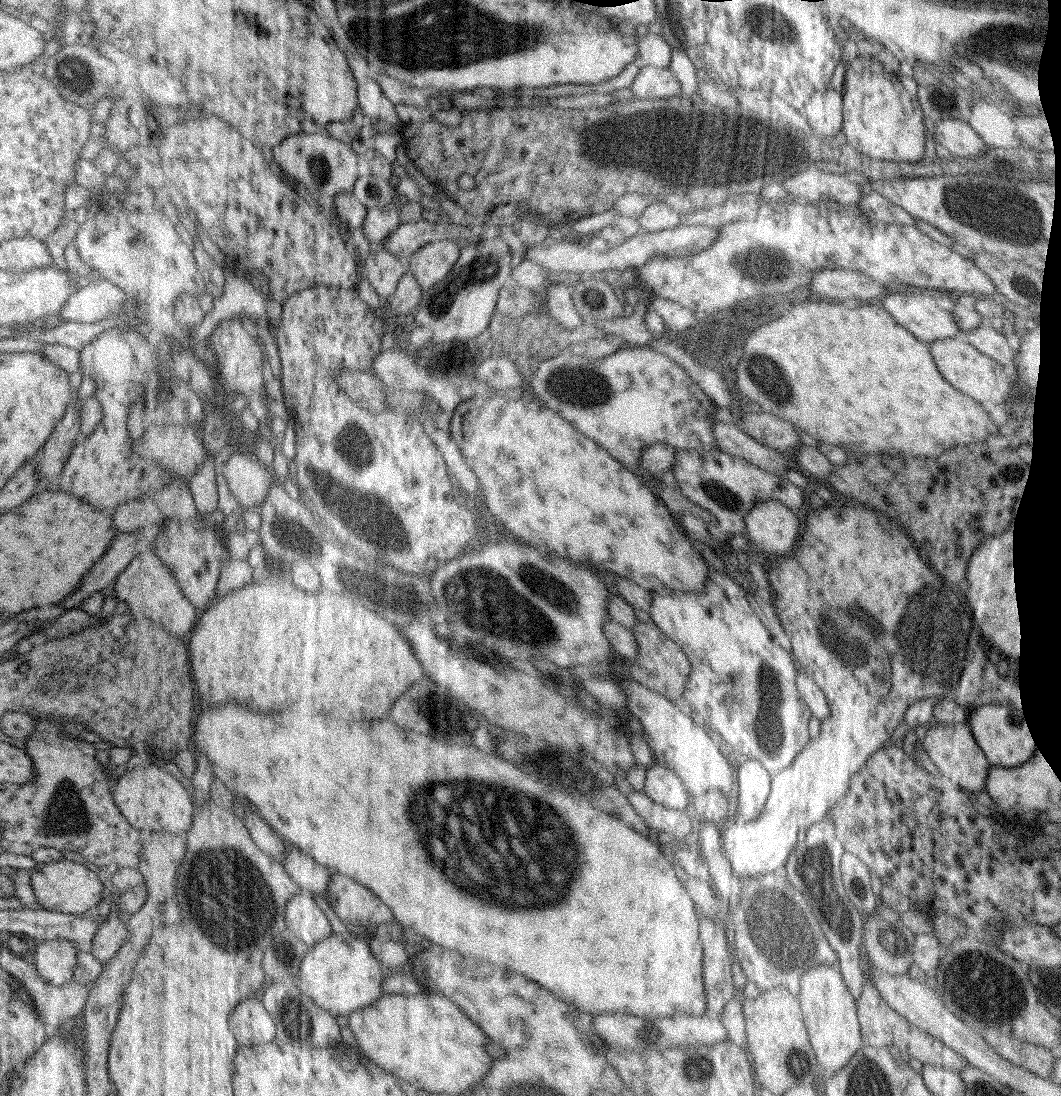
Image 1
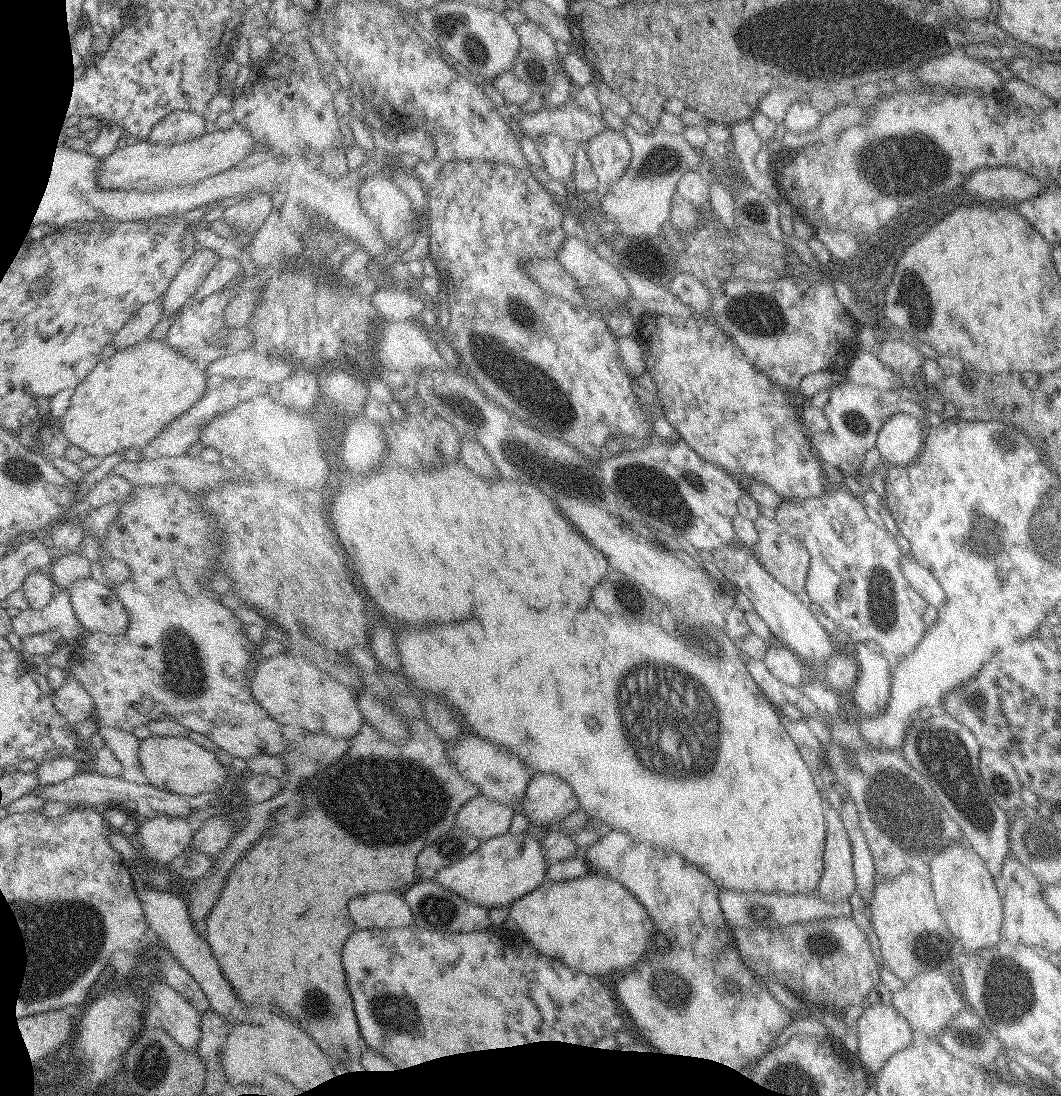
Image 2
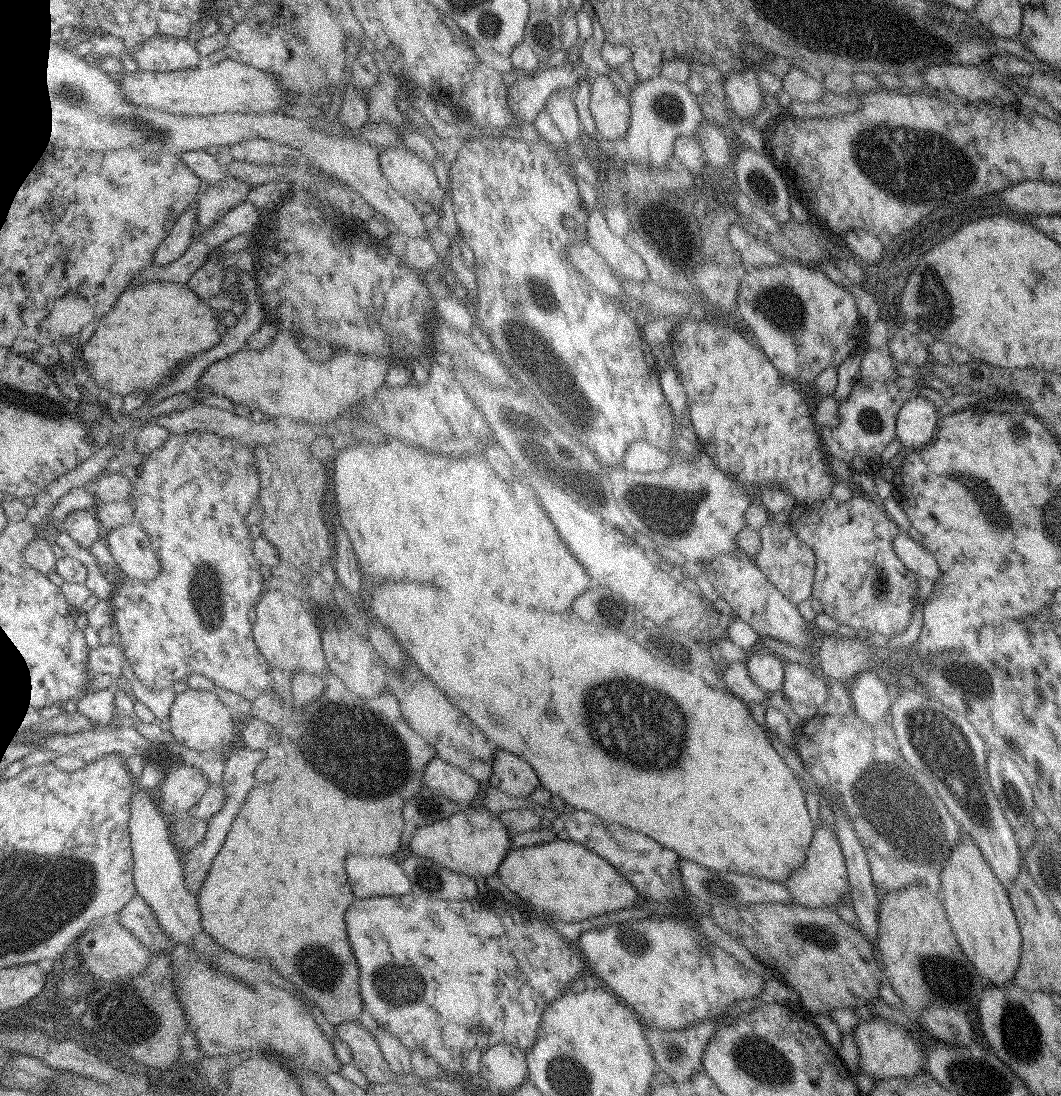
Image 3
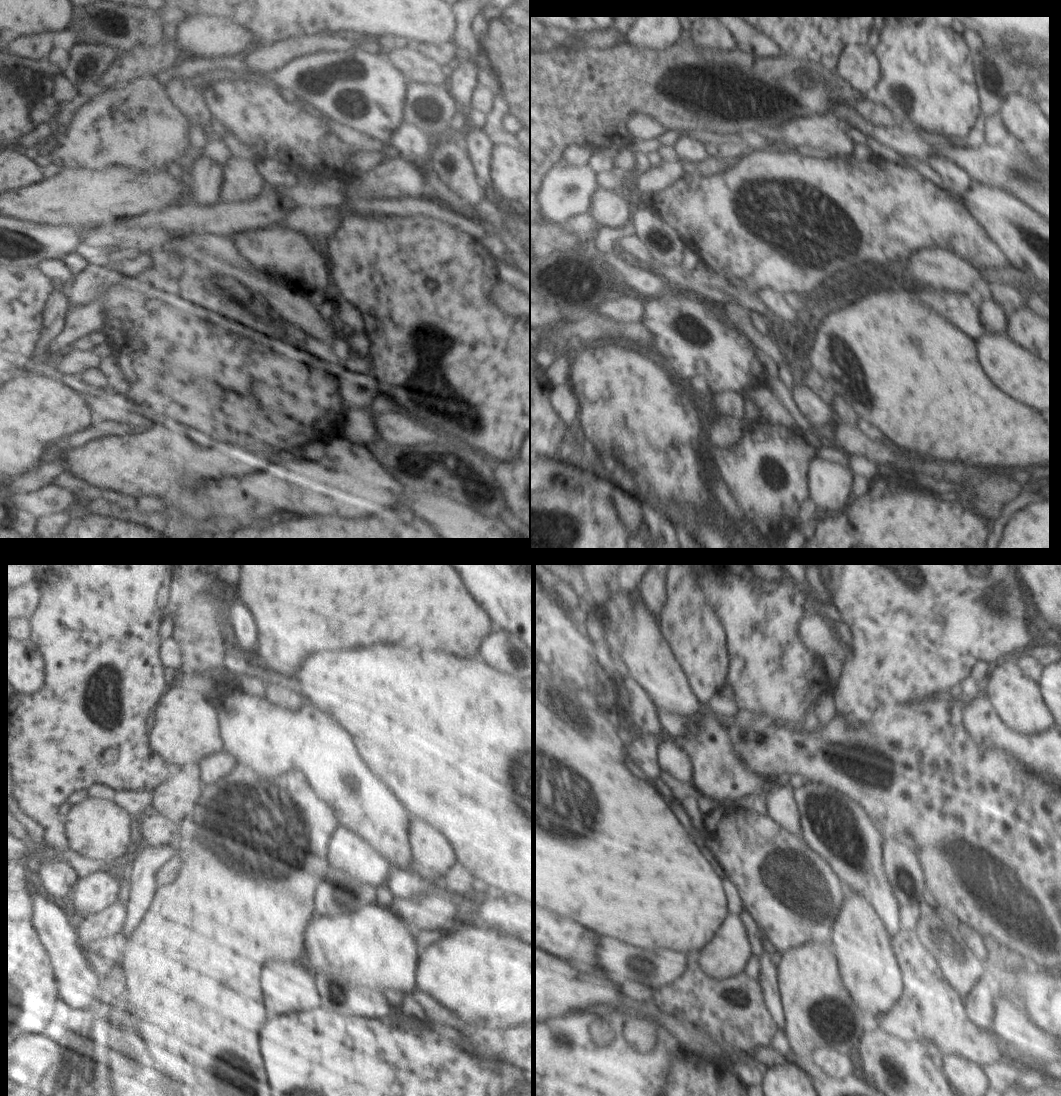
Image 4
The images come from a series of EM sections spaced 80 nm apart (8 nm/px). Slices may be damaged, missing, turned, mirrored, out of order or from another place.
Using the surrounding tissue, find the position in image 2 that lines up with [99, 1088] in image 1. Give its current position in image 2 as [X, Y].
[198, 962]

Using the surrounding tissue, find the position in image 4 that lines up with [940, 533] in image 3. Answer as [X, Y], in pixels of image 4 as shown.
[861, 619]

